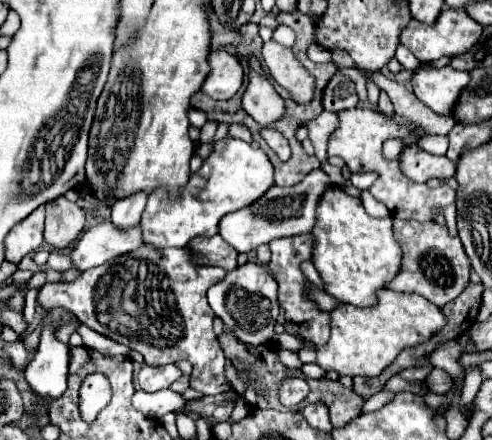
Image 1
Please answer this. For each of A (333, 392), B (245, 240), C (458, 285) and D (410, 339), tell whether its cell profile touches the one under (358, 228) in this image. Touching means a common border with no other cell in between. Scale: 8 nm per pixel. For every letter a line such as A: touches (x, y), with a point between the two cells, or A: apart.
A: apart
B: touches (316, 208)
C: touches (401, 251)
D: touches (363, 306)

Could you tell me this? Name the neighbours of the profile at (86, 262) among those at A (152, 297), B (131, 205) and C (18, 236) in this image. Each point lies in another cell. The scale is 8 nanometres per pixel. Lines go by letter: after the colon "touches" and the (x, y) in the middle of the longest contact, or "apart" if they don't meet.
A: touches (115, 257)
B: touches (123, 228)
C: apart

